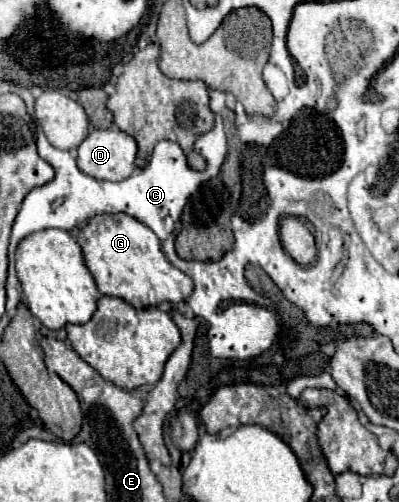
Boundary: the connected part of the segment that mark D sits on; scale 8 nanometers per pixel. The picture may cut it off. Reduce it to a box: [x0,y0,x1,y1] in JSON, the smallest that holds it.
[78,128,138,182]

